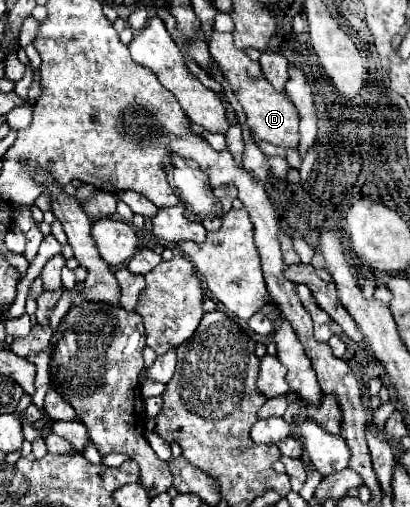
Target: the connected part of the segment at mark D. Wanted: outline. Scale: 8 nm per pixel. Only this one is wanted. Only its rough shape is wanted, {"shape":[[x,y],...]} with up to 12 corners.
{"shape":[[231,32],[207,42],[255,140],[297,146],[299,114]]}

